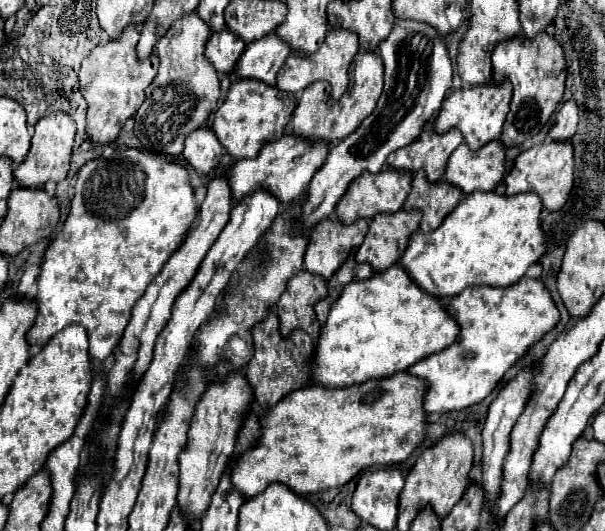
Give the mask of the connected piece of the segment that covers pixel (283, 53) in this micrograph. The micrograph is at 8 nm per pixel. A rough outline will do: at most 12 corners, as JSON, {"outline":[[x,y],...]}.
{"outline":[[275,33],[247,45],[235,67],[241,79],[275,75],[289,53]]}

